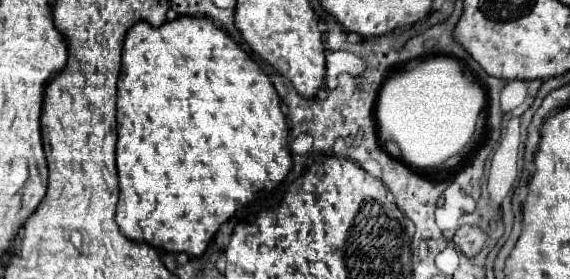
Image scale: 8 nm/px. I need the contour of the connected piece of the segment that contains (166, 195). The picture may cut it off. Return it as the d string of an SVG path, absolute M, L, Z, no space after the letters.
M177 17L175 21L167 21L161 27L149 27L141 21L135 23L125 37L121 65L123 69L117 85L117 171L121 187L115 213L117 225L121 233L131 241L151 243L165 249L167 253L187 253L191 257L201 257L209 241L219 231L219 225L229 221L241 207L255 201L263 191L271 193L291 171L293 159L289 151L289 125L281 111L281 97L277 95L269 75L223 29L215 27L213 21L205 17Z

